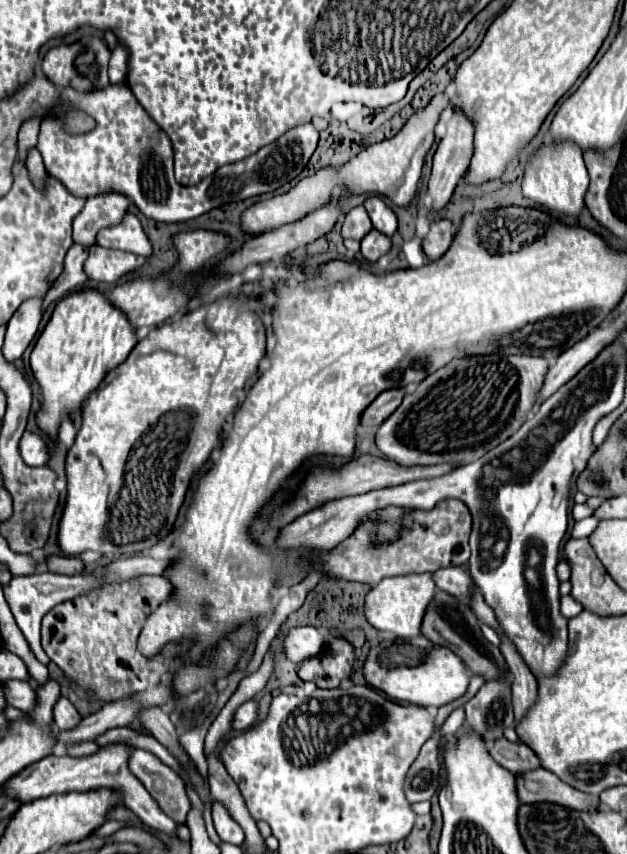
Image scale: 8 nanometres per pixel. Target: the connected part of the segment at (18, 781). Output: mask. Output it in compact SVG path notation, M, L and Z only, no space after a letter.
M110 743L110 745L100 747L96 753L84 755L84 757L48 755L32 765L28 765L26 769L22 769L18 775L14 775L14 779L10 779L6 783L6 795L16 797L22 803L30 803L34 799L48 797L54 793L66 793L66 791L92 791L98 787L118 789L124 793L124 805L132 813L136 813L136 817L140 817L142 823L146 823L150 829L164 831L168 835L176 835L176 823L158 807L158 803L150 797L150 793L144 789L144 785L128 769L126 751L130 751L130 747L132 745L128 745L128 743Z

